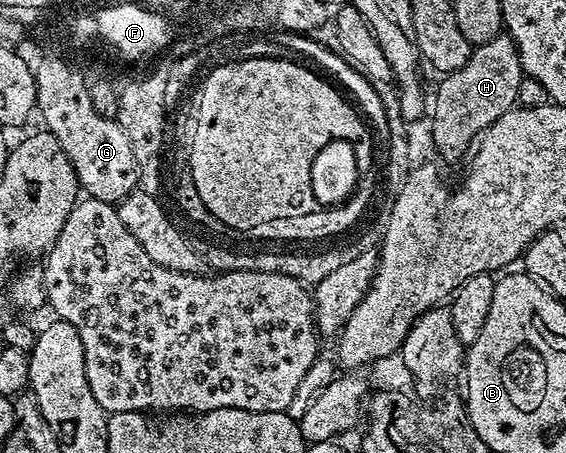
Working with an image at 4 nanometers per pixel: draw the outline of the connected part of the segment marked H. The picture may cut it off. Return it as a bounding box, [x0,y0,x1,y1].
[431,33,523,163]

